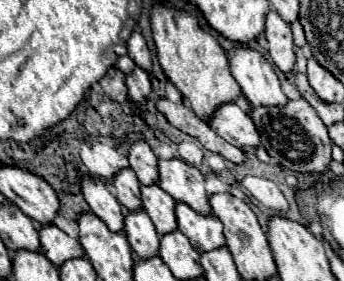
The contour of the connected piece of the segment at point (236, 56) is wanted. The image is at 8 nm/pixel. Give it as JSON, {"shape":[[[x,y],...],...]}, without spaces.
{"shape":[[[237,45],[229,55],[229,65],[235,81],[249,99],[251,105],[285,105],[287,95],[283,93],[273,65],[263,57],[261,51]]]}

